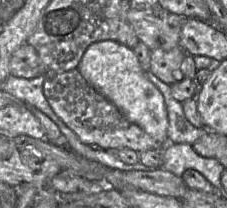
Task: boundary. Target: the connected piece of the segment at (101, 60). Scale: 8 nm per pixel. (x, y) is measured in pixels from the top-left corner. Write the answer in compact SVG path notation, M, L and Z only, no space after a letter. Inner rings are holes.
M112 40L95 42L87 48L77 69L89 85L114 104L128 122L137 125L158 142L169 143L169 120L163 95L147 78L131 48Z

